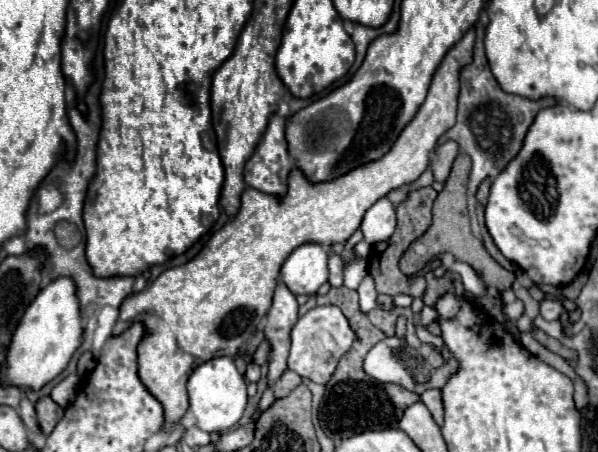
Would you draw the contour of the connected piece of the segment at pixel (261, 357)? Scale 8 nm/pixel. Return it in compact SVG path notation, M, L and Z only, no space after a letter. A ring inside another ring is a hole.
M262 340L260 342L260 346L256 348L256 352L254 352L253 362L256 364L266 364L268 362L268 354L270 354L270 344L268 344L268 340Z

